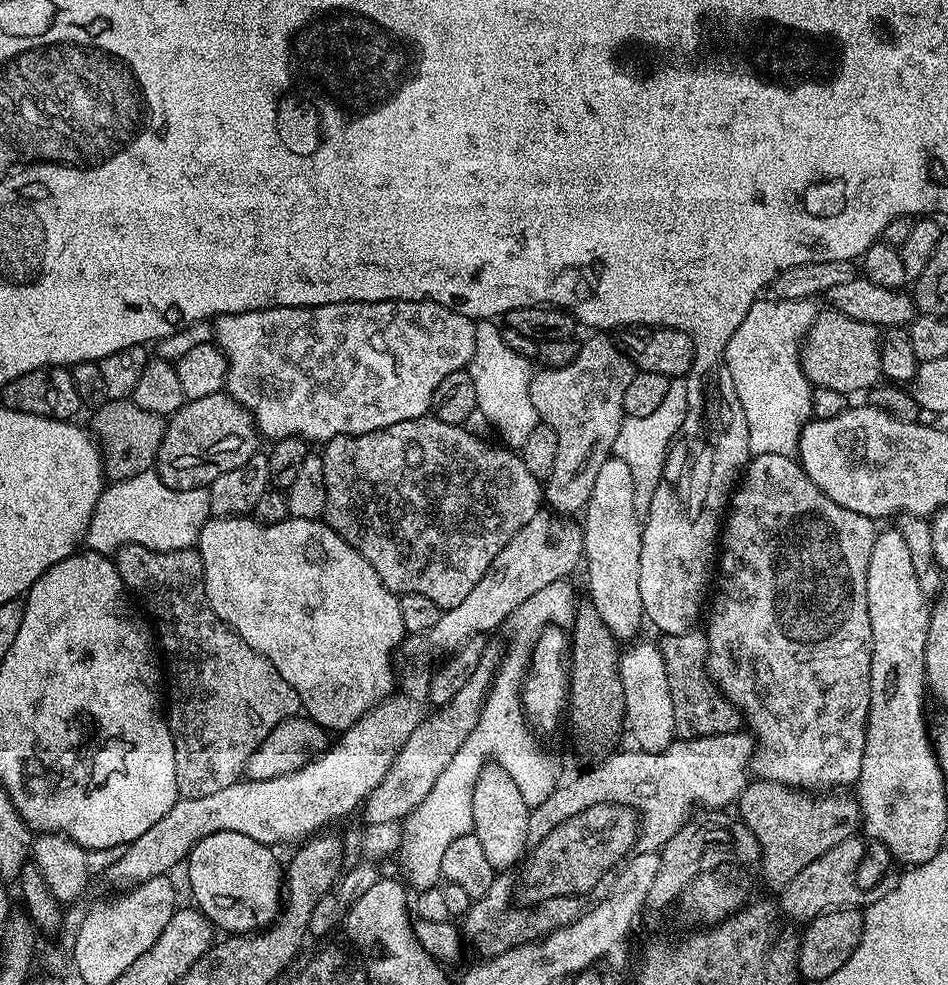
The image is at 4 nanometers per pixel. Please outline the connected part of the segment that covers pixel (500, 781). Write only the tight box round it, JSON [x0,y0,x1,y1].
[472,763,529,870]

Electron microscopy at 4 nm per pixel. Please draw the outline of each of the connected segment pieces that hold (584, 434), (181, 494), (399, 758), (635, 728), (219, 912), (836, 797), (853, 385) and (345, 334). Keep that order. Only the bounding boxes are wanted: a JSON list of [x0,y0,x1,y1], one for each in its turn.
[[530,334,637,518],[84,470,212,554],[362,642,502,825],[620,641,677,752],[186,832,282,934],[738,779,861,890],[800,311,882,394],[214,300,476,442]]

